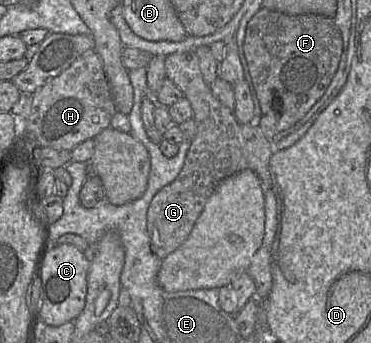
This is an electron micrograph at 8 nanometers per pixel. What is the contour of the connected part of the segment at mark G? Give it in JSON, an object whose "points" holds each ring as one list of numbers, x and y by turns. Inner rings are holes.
{"points":[[195,50,164,57,166,78,183,92,191,103,196,122,196,135,178,176,153,197,146,214,146,226,152,252,163,259,177,249,189,236,205,203,218,183,243,169,248,163,242,152,241,124,233,110,222,105,204,81]]}

